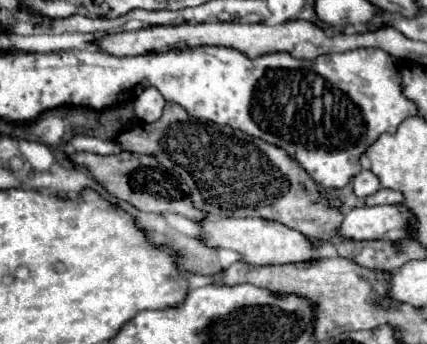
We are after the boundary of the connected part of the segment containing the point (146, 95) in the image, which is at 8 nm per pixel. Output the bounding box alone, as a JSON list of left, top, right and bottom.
[133,86,165,122]

